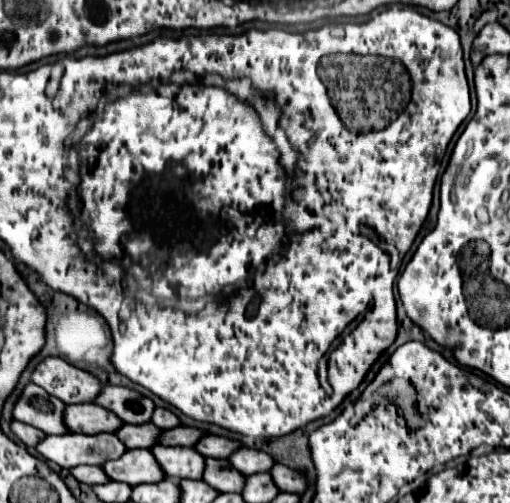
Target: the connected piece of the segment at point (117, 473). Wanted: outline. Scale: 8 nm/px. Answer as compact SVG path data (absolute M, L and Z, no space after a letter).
M126 450L118 460L110 460L102 468L112 480L130 486L164 480L162 468L150 450Z

